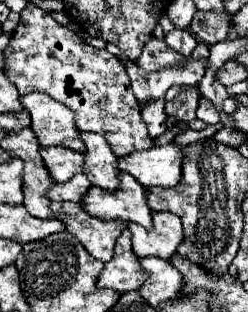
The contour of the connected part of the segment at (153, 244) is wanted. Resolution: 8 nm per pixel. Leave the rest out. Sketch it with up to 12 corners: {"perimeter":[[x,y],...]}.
{"perimeter":[[151,213],[153,229],[131,223],[133,251],[169,261],[183,243],[177,215]]}

